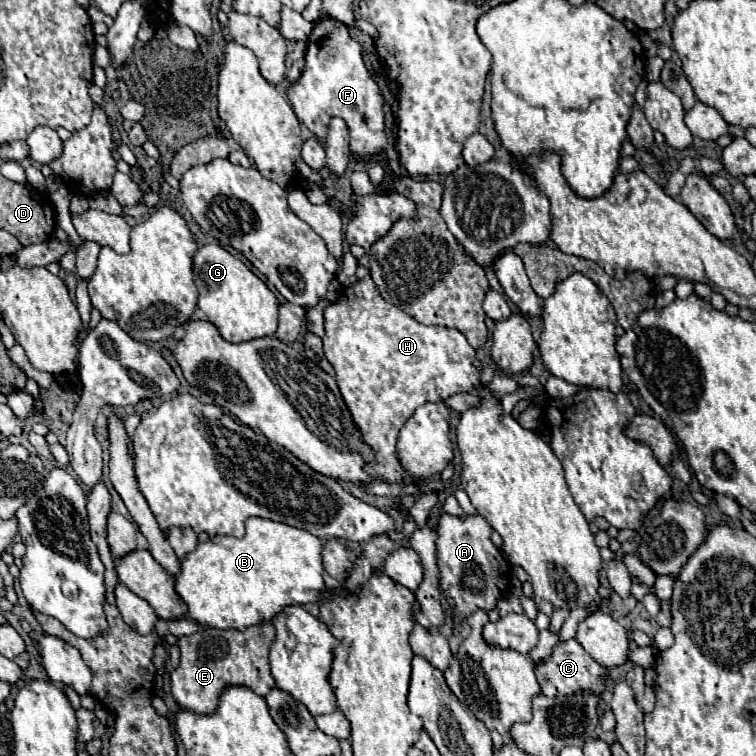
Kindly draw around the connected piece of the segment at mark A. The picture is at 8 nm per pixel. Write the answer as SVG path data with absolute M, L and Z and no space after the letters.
M442 513L438 519L438 539L436 539L436 557L440 567L440 585L448 593L448 599L454 605L456 621L474 613L476 609L490 611L496 607L496 601L508 591L510 585L510 563L502 553L492 545L490 523L480 515L454 517Z

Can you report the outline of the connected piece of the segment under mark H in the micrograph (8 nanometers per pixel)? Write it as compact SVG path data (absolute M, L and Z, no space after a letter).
M358 265L356 283L352 289L354 293L346 289L346 293L342 293L336 303L324 309L324 355L336 371L336 383L352 415L352 421L360 431L360 439L372 449L374 457L364 465L364 471L376 481L404 485L404 469L396 457L400 429L410 419L410 415L428 401L444 401L454 393L474 393L474 389L480 385L480 371L472 365L476 353L458 329L422 325L404 309L384 301L372 281L370 271L364 265Z

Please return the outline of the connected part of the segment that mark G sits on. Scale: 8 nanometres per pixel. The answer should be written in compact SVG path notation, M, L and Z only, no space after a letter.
M218 243L202 245L194 255L194 281L198 285L198 307L214 323L220 335L230 343L250 341L276 333L278 299L238 257L230 255Z

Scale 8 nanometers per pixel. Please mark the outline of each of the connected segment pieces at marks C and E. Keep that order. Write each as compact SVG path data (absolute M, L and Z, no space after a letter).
M576 639L558 641L552 649L552 655L534 665L534 673L542 689L542 695L546 697L560 697L560 695L576 693L576 689L592 689L594 693L604 691L606 669L598 665L596 661L592 661L592 657L588 657L588 653L582 649L582 645Z
M270 621L252 625L244 631L216 631L202 627L190 637L180 637L180 667L170 677L176 703L194 713L212 713L218 705L218 697L228 685L246 685L254 693L266 697L274 687L268 667L268 649L272 641L274 625Z

